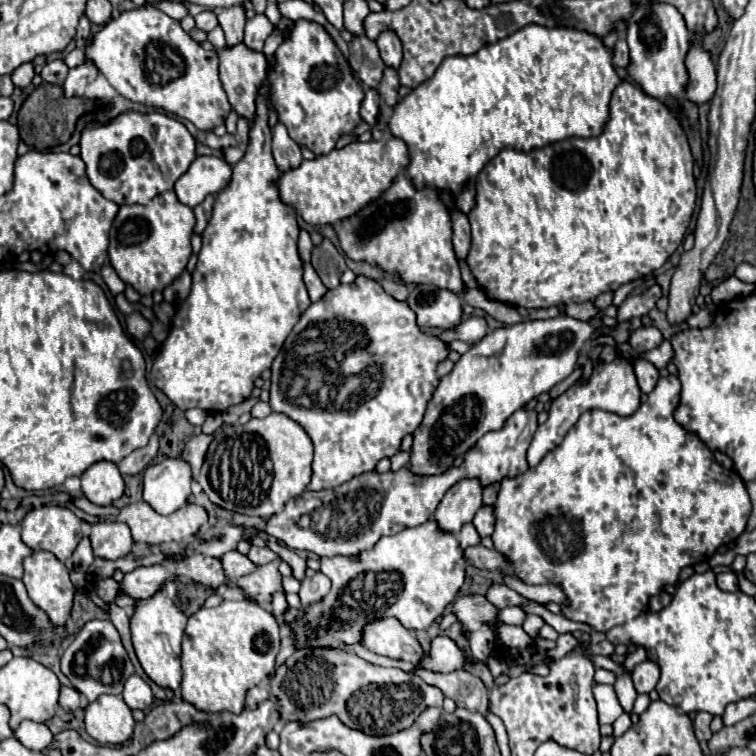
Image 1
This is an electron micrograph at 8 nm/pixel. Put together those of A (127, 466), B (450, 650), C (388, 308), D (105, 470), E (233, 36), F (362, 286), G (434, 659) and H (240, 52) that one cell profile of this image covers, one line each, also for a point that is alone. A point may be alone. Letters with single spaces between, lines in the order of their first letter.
A
B G
C F
D
E
H

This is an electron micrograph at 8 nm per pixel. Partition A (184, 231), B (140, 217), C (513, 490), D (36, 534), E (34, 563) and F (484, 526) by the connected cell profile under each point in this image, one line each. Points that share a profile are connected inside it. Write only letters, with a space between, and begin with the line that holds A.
A B
C
D
E
F

